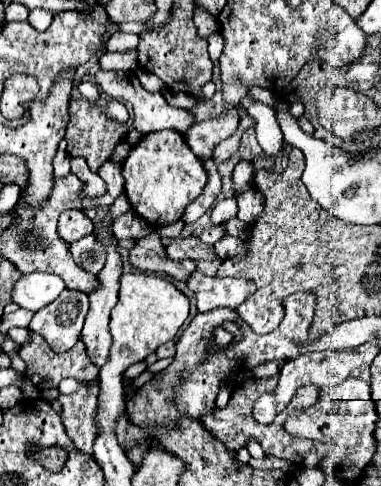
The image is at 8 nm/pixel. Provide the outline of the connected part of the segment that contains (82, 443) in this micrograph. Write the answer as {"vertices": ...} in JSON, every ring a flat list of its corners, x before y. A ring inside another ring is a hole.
{"vertices":[[90,384,78,388,74,394,58,396,52,402,58,414,62,416,62,422,74,446,88,454,92,454,92,442,96,434,96,426,94,426,96,396,98,396,98,386]]}

